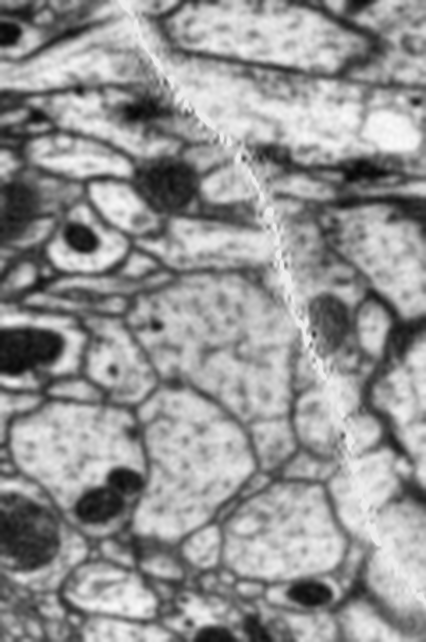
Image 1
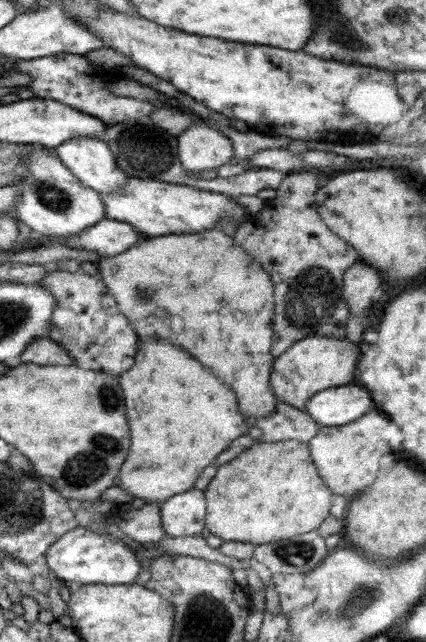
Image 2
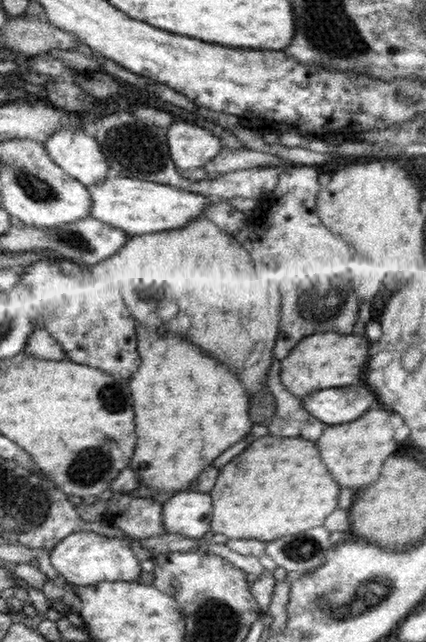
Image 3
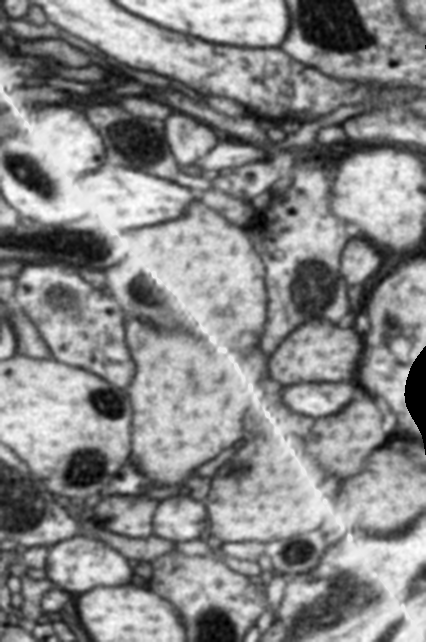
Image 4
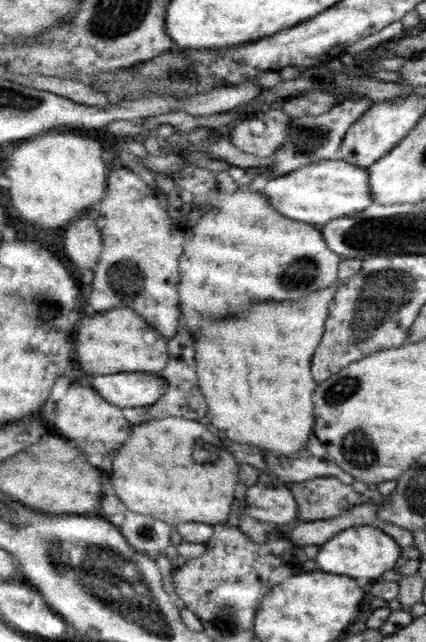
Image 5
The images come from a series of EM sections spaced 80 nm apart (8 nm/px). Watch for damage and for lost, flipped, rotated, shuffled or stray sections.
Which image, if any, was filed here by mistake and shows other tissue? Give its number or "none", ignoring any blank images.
none

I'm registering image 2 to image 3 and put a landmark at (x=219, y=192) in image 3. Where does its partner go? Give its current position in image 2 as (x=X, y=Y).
(x=226, y=192)

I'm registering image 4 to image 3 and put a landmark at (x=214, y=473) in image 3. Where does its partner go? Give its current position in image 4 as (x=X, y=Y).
(x=211, y=478)

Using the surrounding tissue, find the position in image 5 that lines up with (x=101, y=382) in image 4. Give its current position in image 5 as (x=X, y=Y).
(x=345, y=370)

